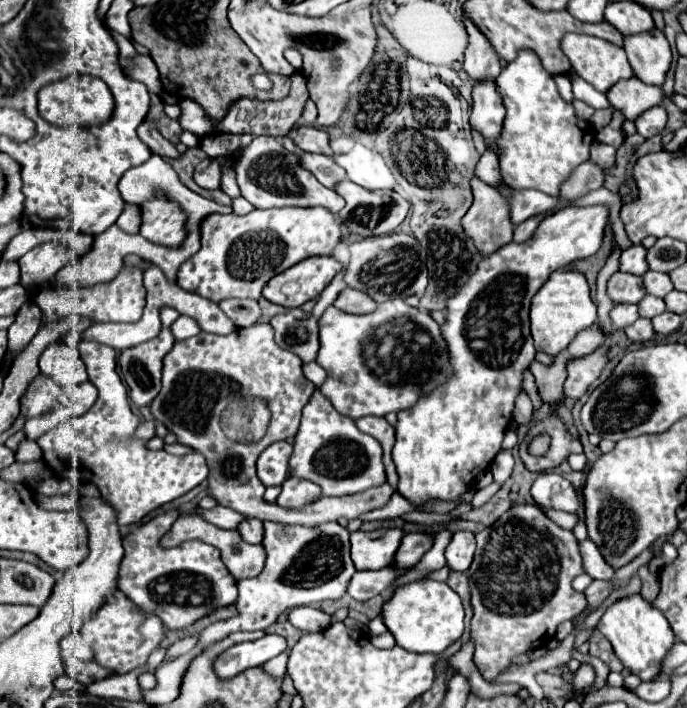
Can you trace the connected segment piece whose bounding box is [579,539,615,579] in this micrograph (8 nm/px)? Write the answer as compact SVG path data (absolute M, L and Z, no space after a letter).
M585 539L579 543L579 553L583 557L583 567L589 577L611 579L615 575L615 569L609 569L609 565L605 565L605 559L601 557L597 545L591 539Z

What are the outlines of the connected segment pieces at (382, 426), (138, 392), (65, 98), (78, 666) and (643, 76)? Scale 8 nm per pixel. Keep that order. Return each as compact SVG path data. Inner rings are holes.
M361 417L355 421L355 425L367 433L367 435L373 435L381 447L383 447L383 465L385 465L385 471L387 471L387 483L397 489L397 471L395 471L395 463L391 459L391 449L393 449L393 443L395 443L395 427L389 425L383 417Z
M163 307L160 311L160 319L163 320L163 331L161 331L161 337L157 339L151 339L151 341L145 341L145 343L139 343L137 347L129 347L129 349L123 349L121 355L119 355L119 367L121 367L121 373L123 373L123 379L129 387L129 397L131 401L137 405L137 407L145 407L149 405L159 389L161 389L161 361L163 357L171 351L175 339L173 335L169 333L169 325L179 317L179 313L173 309L173 307Z
M69 75L57 83L51 83L37 91L37 113L43 117L47 123L55 127L99 127L105 125L115 109L113 95L109 87L101 81L101 77L91 77L93 75Z
M65 657L65 673L69 673L71 679L79 681L81 685L91 685L95 681L101 681L101 679L107 679L109 675L113 675L111 669L105 669L101 665L97 665L95 661L79 661L79 659L69 659Z
M657 29L625 37L625 53L637 79L647 85L663 87L671 65L671 49L665 35Z

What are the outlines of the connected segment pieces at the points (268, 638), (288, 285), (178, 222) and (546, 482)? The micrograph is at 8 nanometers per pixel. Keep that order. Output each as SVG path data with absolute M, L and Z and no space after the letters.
M265 635L257 641L239 643L223 651L213 661L213 671L221 681L225 681L235 677L237 673L243 673L249 667L259 667L267 663L269 659L273 659L283 651L285 651L285 639L281 635Z
M307 257L301 265L273 277L265 285L263 297L287 309L301 307L305 301L319 297L341 269L343 265L333 257Z
M153 199L141 205L143 223L141 235L153 243L179 245L185 235L185 213L167 199Z
M541 473L531 487L531 495L541 507L561 509L567 513L577 513L581 507L581 497L573 485L557 473Z

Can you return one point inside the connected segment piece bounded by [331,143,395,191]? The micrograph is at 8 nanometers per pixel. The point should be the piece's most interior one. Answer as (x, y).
(365, 167)

